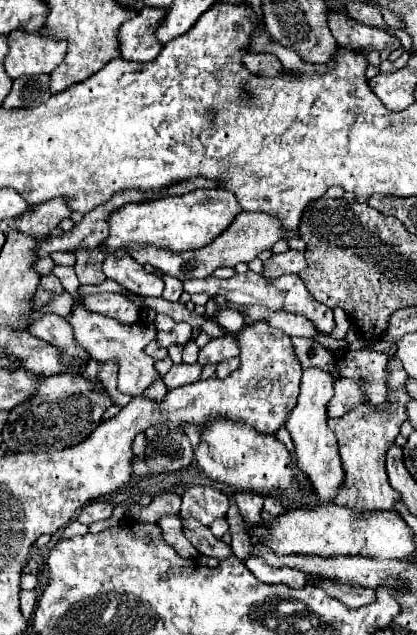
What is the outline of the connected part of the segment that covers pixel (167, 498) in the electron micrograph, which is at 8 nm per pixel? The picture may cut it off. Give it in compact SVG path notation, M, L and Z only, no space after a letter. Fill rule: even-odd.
M166 492L156 498L148 506L132 506L126 508L126 516L138 520L138 522L158 522L162 516L178 514L180 512L180 496L176 492Z

